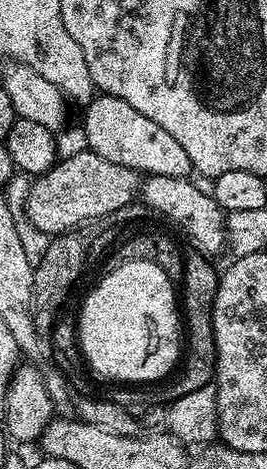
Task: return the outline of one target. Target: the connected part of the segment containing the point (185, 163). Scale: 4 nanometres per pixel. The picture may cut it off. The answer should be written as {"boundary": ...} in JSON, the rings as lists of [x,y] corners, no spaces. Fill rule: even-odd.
{"boundary":[[[102,93],[96,94],[86,104],[87,112],[83,115],[83,135],[86,146],[97,157],[105,157],[105,161],[113,161],[116,165],[128,167],[144,176],[160,175],[161,177],[177,177],[186,179],[192,174],[193,168],[189,161],[189,153],[142,113],[137,113],[133,105],[121,101],[121,97],[113,97]]]}

